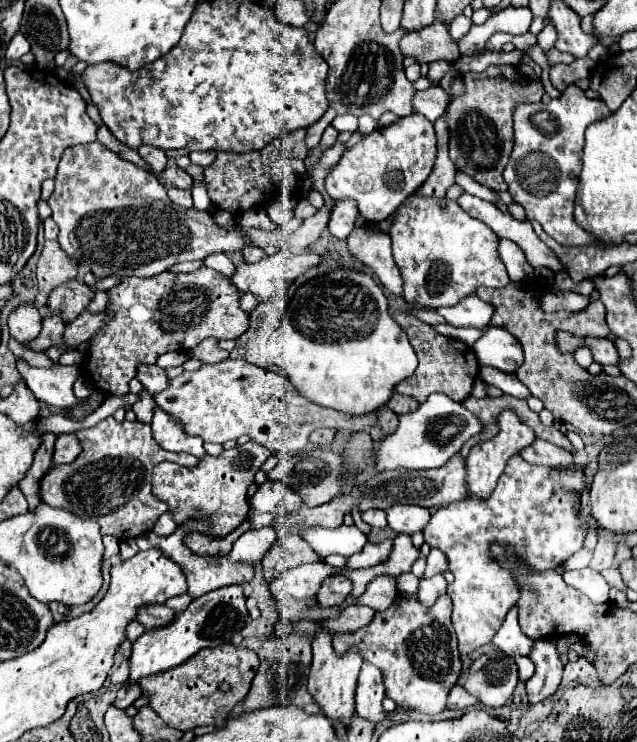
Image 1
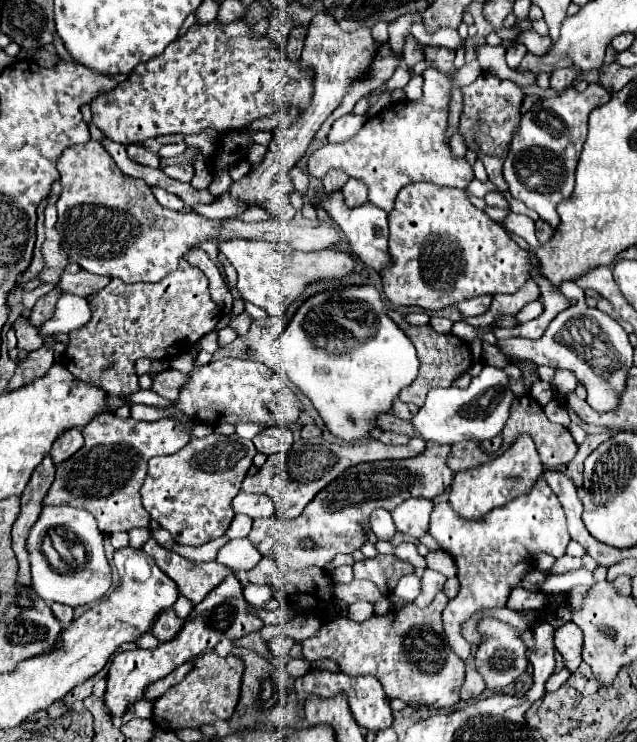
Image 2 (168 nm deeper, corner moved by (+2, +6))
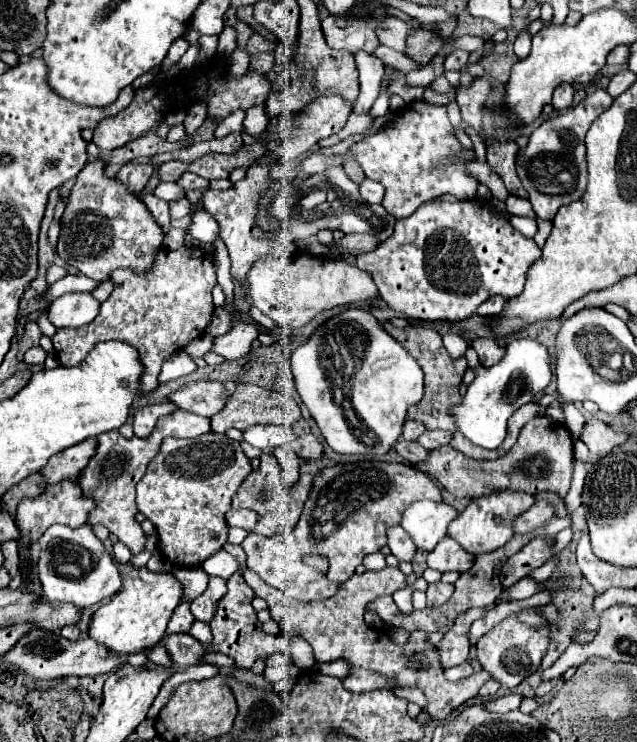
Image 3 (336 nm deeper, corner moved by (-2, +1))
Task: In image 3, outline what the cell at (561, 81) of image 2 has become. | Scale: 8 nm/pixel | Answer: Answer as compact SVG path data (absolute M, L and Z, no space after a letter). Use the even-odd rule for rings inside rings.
M559 85L559 89L555 89L555 93L553 93L553 101L551 101L553 109L561 111L561 109L571 107L573 95L575 95L575 89L571 85Z

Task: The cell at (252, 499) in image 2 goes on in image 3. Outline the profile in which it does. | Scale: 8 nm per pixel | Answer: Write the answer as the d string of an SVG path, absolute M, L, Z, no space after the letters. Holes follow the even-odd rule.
M231 509L225 513L225 521L229 527L241 527L245 531L251 531L257 523L257 513L249 509Z

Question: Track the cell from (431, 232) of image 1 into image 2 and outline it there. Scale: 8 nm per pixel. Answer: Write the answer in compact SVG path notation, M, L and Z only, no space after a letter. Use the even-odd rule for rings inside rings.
M419 182L403 188L389 212L389 256L391 266L381 272L383 292L395 306L421 306L425 310L441 310L453 306L459 300L483 296L483 294L513 294L525 280L529 280L527 250L523 250L507 230L493 222L483 210L475 208L459 188L439 188L435 184Z

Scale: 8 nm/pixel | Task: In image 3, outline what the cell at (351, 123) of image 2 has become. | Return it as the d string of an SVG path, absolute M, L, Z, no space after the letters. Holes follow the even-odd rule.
M355 53L355 65L359 71L361 93L353 105L353 113L369 113L373 101L379 97L385 65L371 53Z

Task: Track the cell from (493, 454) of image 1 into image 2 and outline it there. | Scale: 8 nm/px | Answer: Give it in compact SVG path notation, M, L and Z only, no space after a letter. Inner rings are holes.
M521 434L503 454L491 458L489 462L485 462L481 466L457 472L453 486L451 486L449 502L457 514L461 514L465 518L481 518L495 506L503 506L511 498L519 496L519 492L521 492L519 486L507 478L523 480L523 492L529 492L539 476L541 476L541 464L539 464L539 454L537 454L535 442L531 442L531 438L527 434Z

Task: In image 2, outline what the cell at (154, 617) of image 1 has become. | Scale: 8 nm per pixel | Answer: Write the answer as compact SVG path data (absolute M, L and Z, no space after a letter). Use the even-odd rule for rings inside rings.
M167 608L159 614L159 620L155 620L155 628L151 628L151 634L161 642L165 642L171 640L181 630L181 624L183 620L171 608Z

